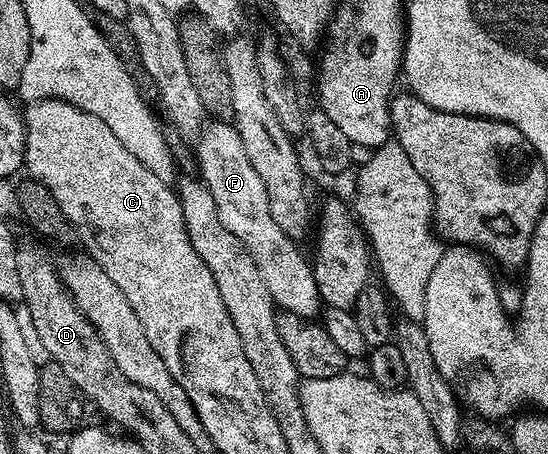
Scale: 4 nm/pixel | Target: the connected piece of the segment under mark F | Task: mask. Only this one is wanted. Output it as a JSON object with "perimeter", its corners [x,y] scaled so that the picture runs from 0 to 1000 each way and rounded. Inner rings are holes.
{"perimeter":[[[416,267],[374,269],[365,282],[358,315],[358,346],[365,355],[363,392],[383,416],[383,427],[391,434],[391,452],[398,460],[398,487],[442,531],[449,557],[471,584],[471,601],[478,610],[478,621],[485,626],[485,637],[493,637],[493,654],[511,685],[531,685],[535,694],[549,698],[569,698],[586,683],[588,652],[577,610],[573,588],[568,577],[555,573],[553,562],[540,544],[542,537],[522,513],[515,513],[515,502],[500,489],[500,478],[493,478],[493,443],[485,443],[485,407],[478,407],[478,390],[471,390],[464,363],[456,363],[456,346],[449,346],[449,328],[442,322],[442,302],[434,302],[429,278]]]}

